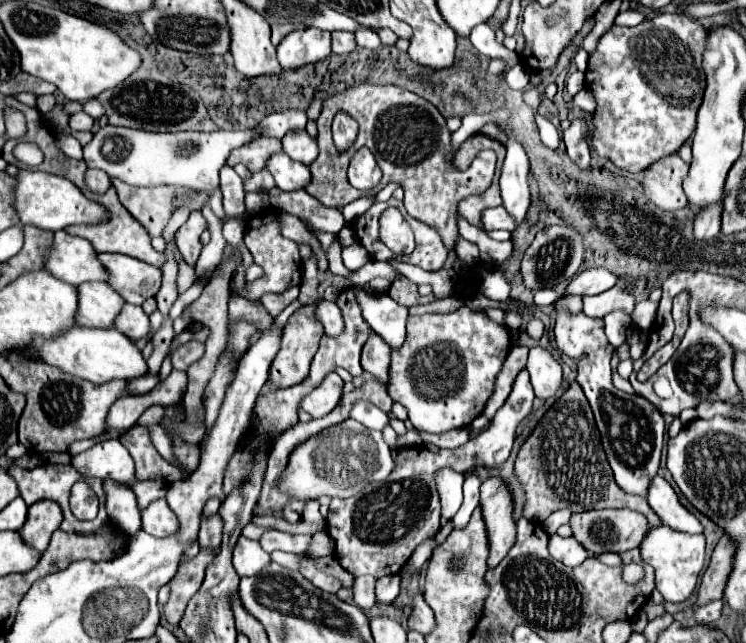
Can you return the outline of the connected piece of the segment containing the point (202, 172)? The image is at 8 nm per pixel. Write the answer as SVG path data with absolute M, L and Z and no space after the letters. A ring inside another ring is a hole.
M101 127L93 139L83 147L83 159L89 169L103 169L109 177L117 177L129 185L173 185L191 187L197 191L213 191L219 187L219 171L229 153L253 139L253 131L213 131L213 133L147 133L125 127ZM121 137L133 145L129 155L121 161L111 161L101 153L105 139Z

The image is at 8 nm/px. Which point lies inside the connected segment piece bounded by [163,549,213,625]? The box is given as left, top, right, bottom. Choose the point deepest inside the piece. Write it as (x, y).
(186, 583)

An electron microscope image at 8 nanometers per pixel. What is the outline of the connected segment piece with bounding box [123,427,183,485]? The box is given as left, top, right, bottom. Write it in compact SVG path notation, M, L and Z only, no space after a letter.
M133 427L123 435L123 445L135 461L137 481L163 481L173 483L183 479L183 471L167 463L151 443L151 433L143 427Z

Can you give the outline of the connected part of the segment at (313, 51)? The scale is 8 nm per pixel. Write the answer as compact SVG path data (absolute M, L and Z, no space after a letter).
M303 29L289 33L277 47L283 69L299 69L319 63L331 55L331 33L321 29Z

